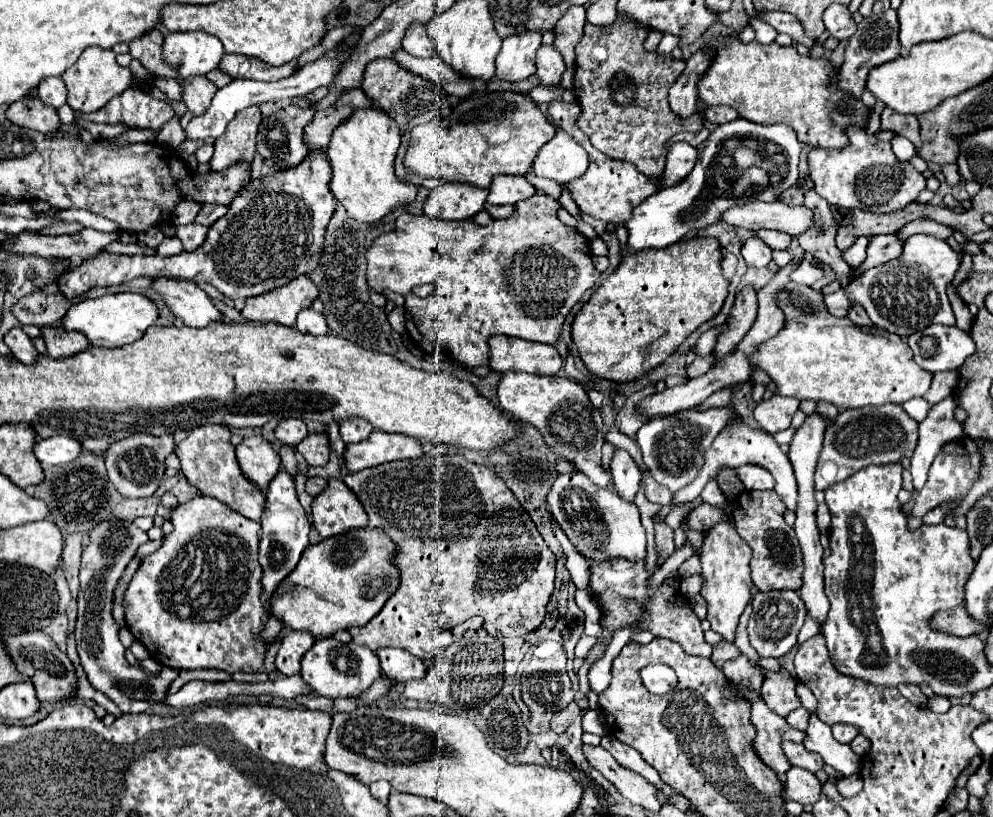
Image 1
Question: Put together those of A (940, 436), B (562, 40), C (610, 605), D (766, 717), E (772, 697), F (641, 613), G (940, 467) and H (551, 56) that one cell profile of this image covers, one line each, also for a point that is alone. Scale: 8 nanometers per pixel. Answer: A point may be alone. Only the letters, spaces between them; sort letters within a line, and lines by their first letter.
A
B
C F
D
E
G
H

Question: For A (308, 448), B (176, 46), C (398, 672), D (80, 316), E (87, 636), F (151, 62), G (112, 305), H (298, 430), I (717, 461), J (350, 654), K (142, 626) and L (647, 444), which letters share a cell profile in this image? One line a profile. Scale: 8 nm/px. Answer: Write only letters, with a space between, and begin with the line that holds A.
A
B
C
D G
E
F
H
I
J
K
L

